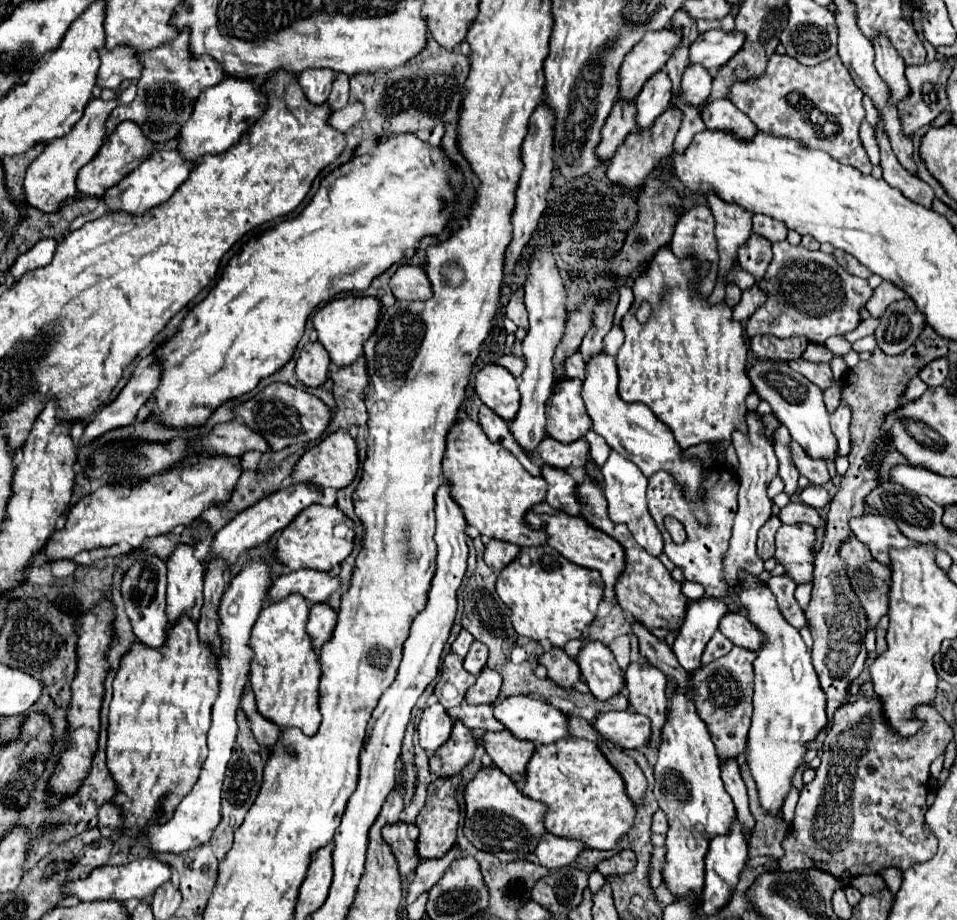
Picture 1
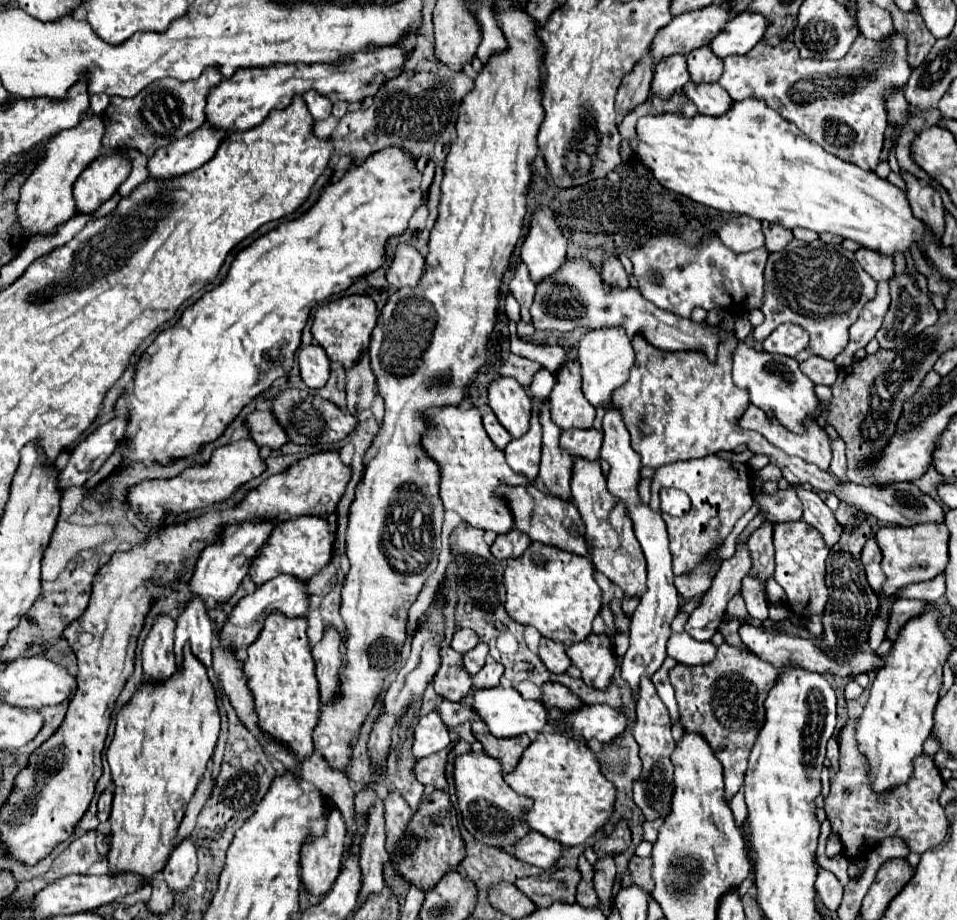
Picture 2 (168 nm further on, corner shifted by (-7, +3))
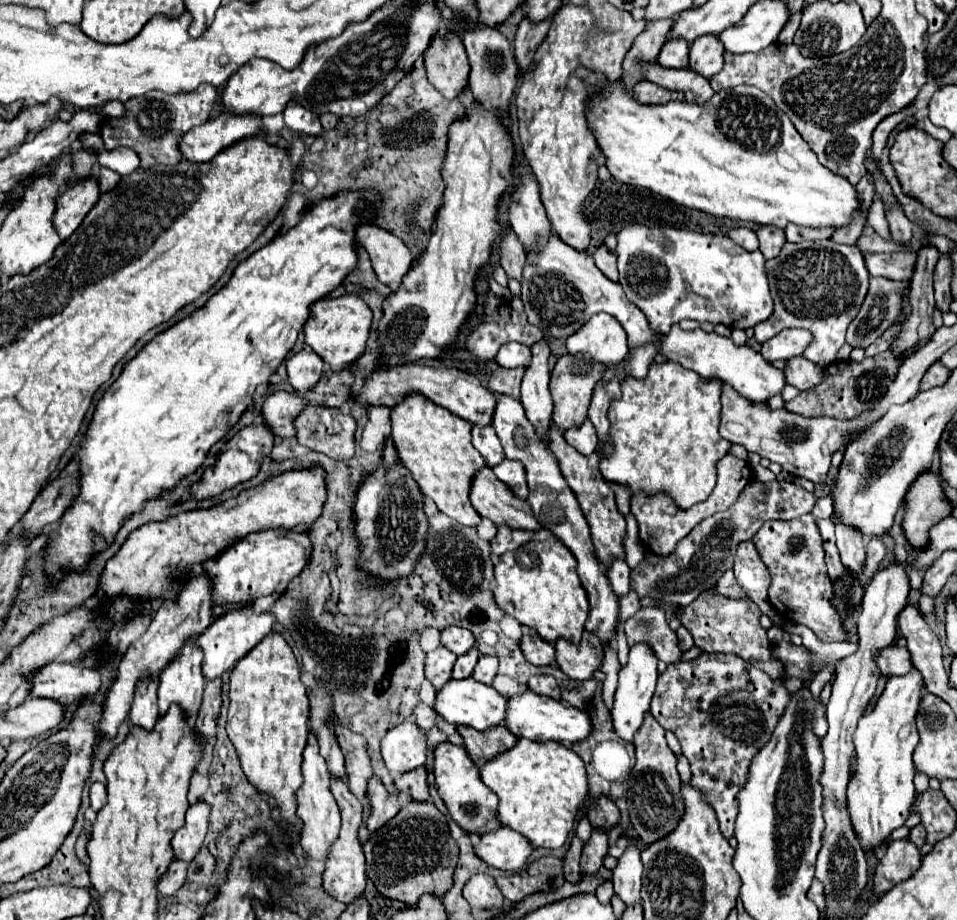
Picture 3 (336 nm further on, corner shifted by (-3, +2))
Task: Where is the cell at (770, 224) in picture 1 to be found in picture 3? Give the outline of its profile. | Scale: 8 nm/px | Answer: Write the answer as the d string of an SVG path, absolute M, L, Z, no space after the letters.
M759 227L757 229L757 237L759 237L759 251L763 253L765 259L775 259L781 251L781 247L785 245L785 233L783 229L775 229L775 227Z

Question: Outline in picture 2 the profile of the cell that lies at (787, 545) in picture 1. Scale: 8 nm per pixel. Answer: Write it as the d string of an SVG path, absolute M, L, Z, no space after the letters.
M797 520L775 524L773 542L775 542L775 580L787 592L789 610L799 618L823 614L827 604L825 560L829 554L829 546L823 544L823 536L819 536L815 528L803 524L803 520Z

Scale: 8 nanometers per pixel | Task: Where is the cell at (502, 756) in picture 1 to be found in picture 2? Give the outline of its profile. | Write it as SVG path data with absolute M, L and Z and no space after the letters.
M481 720L473 722L471 730L473 730L475 738L483 744L485 754L501 760L505 774L513 772L515 764L519 764L519 756L523 756L523 752L531 744L531 738L527 734L513 736L513 738L495 738L495 736L491 736L491 732L487 732L487 724L483 724Z

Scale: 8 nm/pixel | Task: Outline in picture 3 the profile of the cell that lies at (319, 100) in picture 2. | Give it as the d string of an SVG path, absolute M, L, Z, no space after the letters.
M291 101L291 105L287 105L285 109L285 125L291 129L291 131L297 131L297 133L303 133L303 135L321 135L323 133L323 127L319 123L319 117L307 109L303 109L299 103Z

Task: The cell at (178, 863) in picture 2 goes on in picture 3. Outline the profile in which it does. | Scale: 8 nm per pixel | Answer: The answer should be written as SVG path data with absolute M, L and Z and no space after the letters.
M199 799L195 805L187 809L185 825L175 833L171 841L177 859L183 859L185 863L189 863L201 849L201 843L209 827L209 809L211 807L203 799Z

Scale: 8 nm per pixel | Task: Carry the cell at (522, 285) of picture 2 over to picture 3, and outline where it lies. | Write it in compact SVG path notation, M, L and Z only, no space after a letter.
M507 229L507 233L499 237L499 263L507 271L507 277L521 281L525 251L523 251L521 241L515 237L513 229Z

